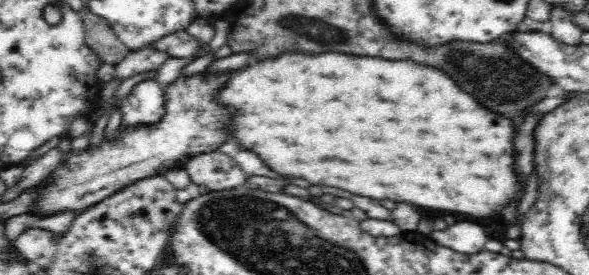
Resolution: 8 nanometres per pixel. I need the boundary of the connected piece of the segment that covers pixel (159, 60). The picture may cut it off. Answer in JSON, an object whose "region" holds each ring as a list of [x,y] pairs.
{"region":[[[153,47],[129,52],[116,64],[114,77],[126,79],[132,75],[159,71],[171,58],[165,51]]]}

